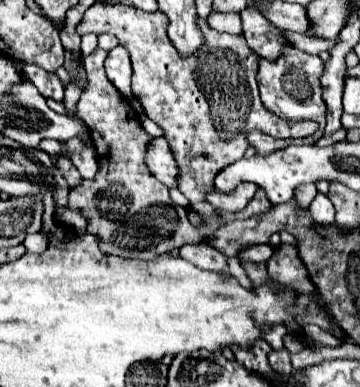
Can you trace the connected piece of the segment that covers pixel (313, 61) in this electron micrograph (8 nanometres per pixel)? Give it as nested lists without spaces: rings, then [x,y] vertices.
[[[286,45],[286,53],[278,57],[278,61],[258,61],[258,87],[260,87],[260,97],[264,107],[284,119],[292,119],[292,121],[314,119],[320,123],[314,137],[294,139],[292,143],[296,145],[312,145],[324,133],[326,109],[322,101],[322,83],[320,83],[322,73],[324,73],[324,61],[318,55],[304,53],[292,45]]]

